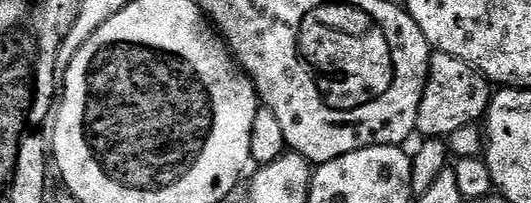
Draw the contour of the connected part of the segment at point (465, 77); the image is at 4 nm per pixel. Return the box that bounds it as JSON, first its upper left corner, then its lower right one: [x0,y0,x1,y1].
[417,51,491,137]

